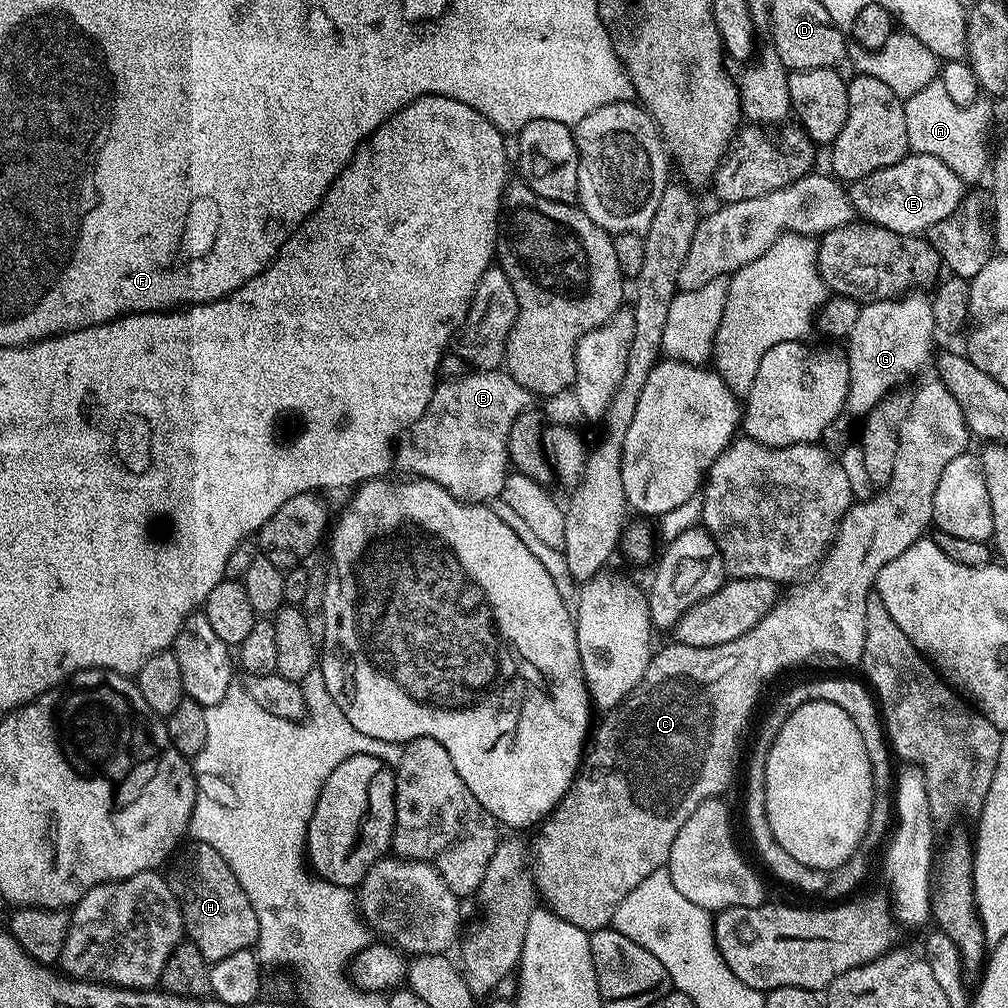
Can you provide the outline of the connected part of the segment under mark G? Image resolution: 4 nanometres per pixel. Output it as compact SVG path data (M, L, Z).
M913 290L894 300L869 300L861 307L858 322L846 338L850 370L847 415L863 418L907 376L912 376L932 356L932 339L938 336L931 299Z

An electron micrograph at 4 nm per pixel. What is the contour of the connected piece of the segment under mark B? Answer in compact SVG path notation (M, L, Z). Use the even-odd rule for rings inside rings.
M472 370L467 375L462 376L459 380L444 380L437 383L434 394L430 398L430 402L426 406L426 410L422 414L422 418L418 418L412 423L407 430L399 437L398 443L394 448L394 464L397 469L401 468L401 473L407 474L412 478L421 480L433 480L436 484L442 485L447 492L454 494L459 500L465 502L492 502L501 495L503 484L506 482L510 473L510 463L508 458L508 435L515 419L520 414L530 408L534 397L528 389L523 388L518 382L514 382L514 378L506 370Z

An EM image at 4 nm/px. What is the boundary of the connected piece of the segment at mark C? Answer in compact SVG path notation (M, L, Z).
M938 378L928 380L920 389L912 392L912 402L910 404L910 414L900 424L898 434L898 454L894 457L894 474L890 474L890 482L884 488L879 489L871 500L862 500L853 503L848 513L842 518L840 529L836 531L836 539L832 542L832 547L828 549L822 563L805 579L803 582L796 582L791 585L788 593L781 595L773 608L742 638L734 638L734 642L726 642L722 646L686 646L669 642L664 649L657 651L653 655L650 666L646 666L644 677L634 686L634 690L617 708L611 709L604 721L597 723L594 728L594 739L586 752L586 759L581 763L580 771L576 774L576 779L568 787L568 793L560 799L559 804L552 809L552 815L547 817L539 825L540 833L536 836L536 841L530 844L530 867L532 869L532 879L536 881L536 890L539 899L546 905L548 911L555 916L562 918L578 926L578 930L589 934L602 930L611 925L614 918L614 910L618 910L622 898L638 886L645 878L650 878L650 874L661 871L667 865L670 858L670 846L674 846L674 838L678 838L678 830L686 826L686 818L698 810L698 806L703 800L714 800L723 797L724 791L728 788L728 783L732 780L732 763L736 760L736 743L740 740L740 735L744 732L744 727L748 724L748 719L752 716L752 711L756 708L756 699L760 696L760 691L764 688L764 683L771 676L779 674L783 668L792 668L795 664L800 664L803 660L808 660L811 656L833 656L836 660L841 660L844 664L859 665L864 659L864 643L866 642L866 602L868 597L873 595L876 587L876 579L886 566L886 562L894 562L902 550L910 550L919 540L925 539L927 528L932 524L932 511L934 510L934 492L938 490L938 480L942 478L942 472L954 458L958 458L963 452L969 451L970 433L968 423L964 417L962 406L954 394L950 394L947 386Z

